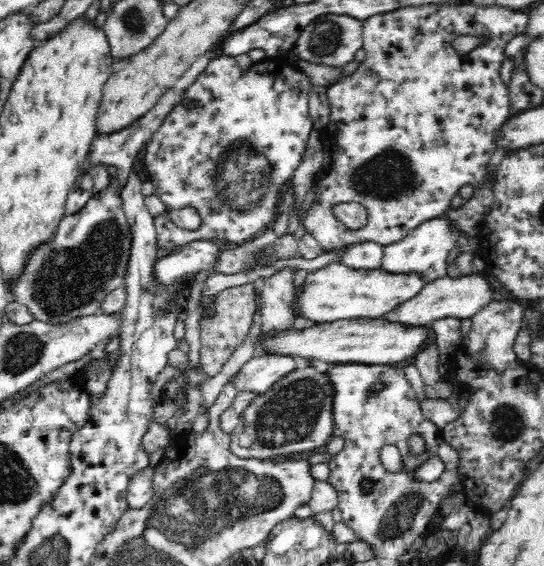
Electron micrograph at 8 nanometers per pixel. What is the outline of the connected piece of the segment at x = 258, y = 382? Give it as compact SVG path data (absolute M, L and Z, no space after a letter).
M256 354L251 358L229 381L237 393L264 393L280 377L300 365L296 359L285 355Z

